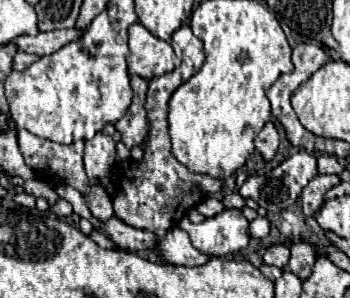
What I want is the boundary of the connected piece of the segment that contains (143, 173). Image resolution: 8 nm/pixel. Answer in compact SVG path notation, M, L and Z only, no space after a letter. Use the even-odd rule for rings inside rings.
M188 24L180 26L173 34L171 46L175 52L182 54L182 68L176 68L170 74L152 78L148 84L148 96L146 96L146 112L150 122L150 132L144 144L144 158L140 162L130 162L130 166L124 170L116 196L114 196L114 216L126 222L132 228L148 230L156 238L162 238L170 228L174 228L190 208L198 206L204 198L204 194L214 194L222 188L220 180L208 178L204 174L190 172L186 166L178 164L170 152L170 136L168 136L168 100L172 92L188 78L192 78L204 64L204 50L202 40L194 38ZM196 192L204 192L202 196L192 196Z

